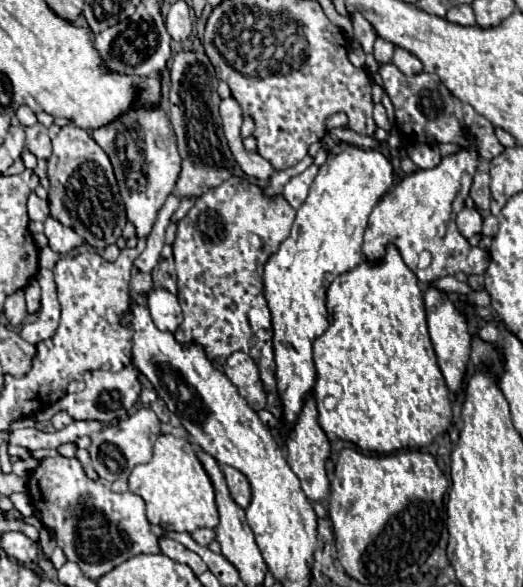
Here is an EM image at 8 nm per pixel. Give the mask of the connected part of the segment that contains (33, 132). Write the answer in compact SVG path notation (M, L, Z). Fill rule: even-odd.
M35 124L25 128L25 148L33 152L37 158L49 158L51 156L51 140L47 134L47 128L43 124Z

